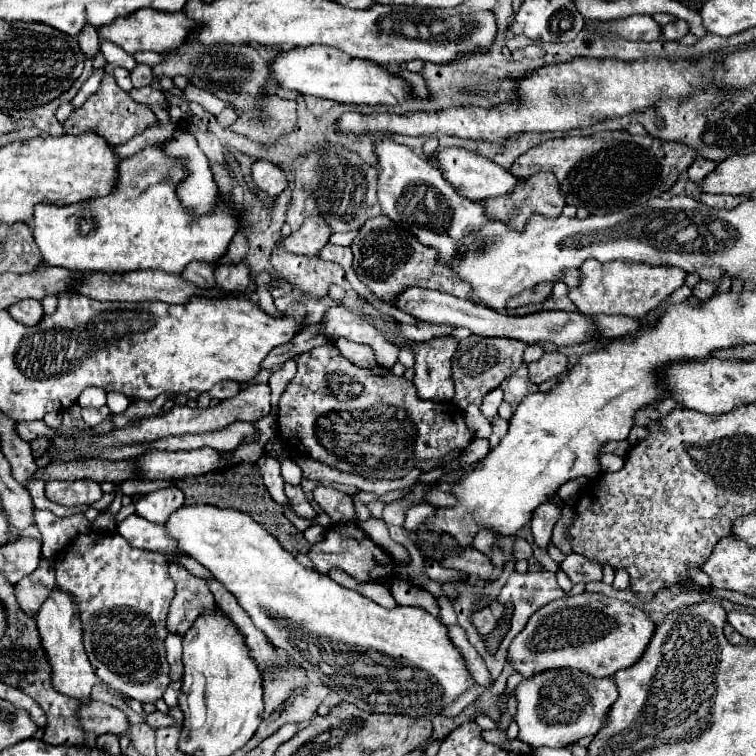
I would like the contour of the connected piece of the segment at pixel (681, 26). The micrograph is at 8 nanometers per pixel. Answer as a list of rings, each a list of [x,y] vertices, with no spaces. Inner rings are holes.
[[[677,19],[663,27],[663,37],[671,39],[671,41],[681,41],[687,33],[689,33],[689,25],[683,19]]]

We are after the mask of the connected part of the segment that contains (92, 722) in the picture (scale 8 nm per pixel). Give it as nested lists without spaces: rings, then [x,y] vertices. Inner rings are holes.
[[[89,701],[81,705],[77,709],[77,719],[83,731],[87,731],[87,737],[91,739],[97,739],[105,733],[113,733],[119,737],[129,729],[129,719],[123,711],[99,701]]]

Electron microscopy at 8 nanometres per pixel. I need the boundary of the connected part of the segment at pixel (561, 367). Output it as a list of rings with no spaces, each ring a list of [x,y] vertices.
[[[545,353],[539,361],[529,363],[529,379],[533,383],[543,383],[551,377],[557,377],[567,371],[567,357],[563,353]]]

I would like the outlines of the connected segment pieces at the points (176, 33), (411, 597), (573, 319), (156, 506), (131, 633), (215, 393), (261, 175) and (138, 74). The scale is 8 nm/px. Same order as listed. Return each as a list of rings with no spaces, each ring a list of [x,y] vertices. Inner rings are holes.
[[[141,9],[131,13],[129,17],[115,19],[111,25],[101,27],[99,39],[101,41],[111,41],[125,49],[127,53],[137,53],[137,51],[155,51],[155,53],[169,53],[181,43],[185,43],[185,37],[189,37],[189,29],[193,29],[193,21],[185,17],[185,13],[165,13],[157,9]]]
[[[395,579],[392,585],[392,595],[398,605],[402,606],[419,606],[428,613],[440,619],[440,608],[436,598],[429,592],[423,591],[413,585],[404,586],[404,580]]]
[[[409,287],[401,293],[397,299],[397,309],[413,315],[415,319],[429,321],[429,323],[447,323],[453,327],[467,327],[475,335],[481,337],[509,337],[509,339],[519,339],[525,343],[537,343],[537,341],[551,341],[555,345],[575,345],[591,339],[593,325],[587,315],[581,313],[567,313],[567,311],[539,311],[531,313],[525,317],[511,317],[505,313],[499,313],[495,309],[475,305],[471,301],[457,299],[447,293],[431,291],[431,289],[419,289],[419,287]]]
[[[177,487],[159,489],[155,493],[143,495],[135,501],[135,513],[153,523],[165,523],[169,513],[175,513],[183,505],[183,493]]]
[[[91,531],[85,537],[77,537],[77,541],[69,543],[55,561],[55,587],[69,591],[73,603],[79,609],[79,619],[83,623],[83,645],[95,675],[113,691],[141,703],[153,703],[161,699],[163,691],[171,683],[163,643],[167,637],[165,619],[175,595],[175,583],[167,567],[169,561],[163,555],[131,547],[117,531],[105,535]]]
[[[221,381],[221,383],[217,383],[217,385],[209,391],[209,395],[223,401],[223,399],[229,399],[229,397],[237,395],[239,391],[241,391],[241,385],[239,385],[237,381]]]
[[[257,159],[251,165],[251,175],[253,175],[255,185],[259,189],[263,189],[269,197],[277,197],[289,185],[285,171],[277,165],[273,165],[271,161],[265,161],[265,159]]]
[[[137,65],[133,71],[131,71],[131,83],[133,87],[141,89],[141,87],[147,87],[153,83],[153,71],[149,65]]]

